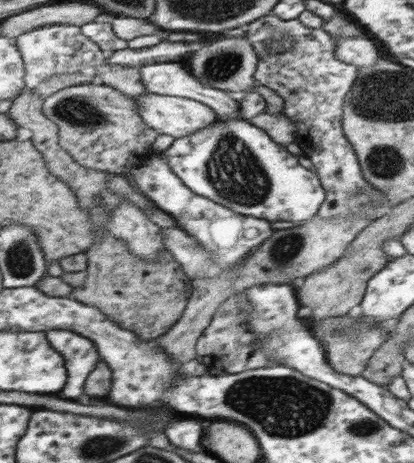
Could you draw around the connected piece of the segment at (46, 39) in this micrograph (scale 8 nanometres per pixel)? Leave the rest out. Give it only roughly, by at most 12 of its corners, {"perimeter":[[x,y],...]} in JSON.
{"perimeter":[[76,25],[16,38],[26,73],[45,79],[105,63]]}

